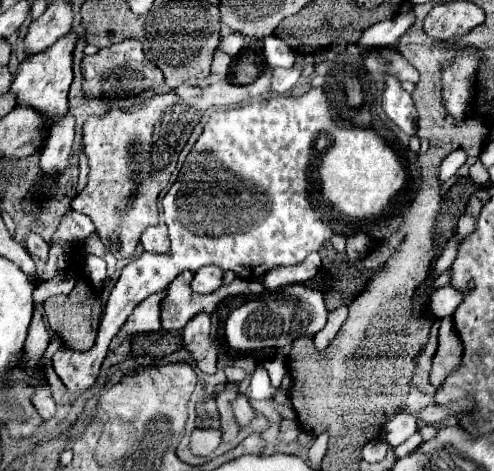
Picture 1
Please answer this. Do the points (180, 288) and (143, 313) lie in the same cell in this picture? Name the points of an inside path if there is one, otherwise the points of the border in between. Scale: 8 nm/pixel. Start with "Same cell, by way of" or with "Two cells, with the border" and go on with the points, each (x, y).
Two cells, with the border (162, 329), (161, 305), (163, 304), (164, 298), (166, 298), (167, 296), (167, 290)

